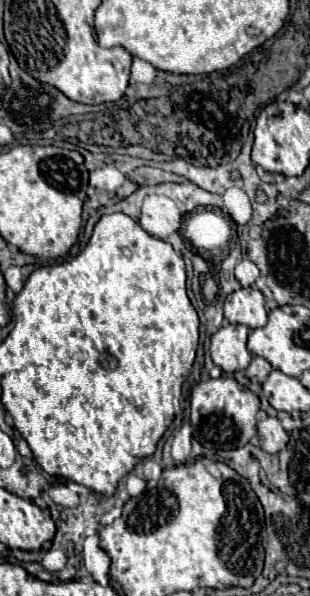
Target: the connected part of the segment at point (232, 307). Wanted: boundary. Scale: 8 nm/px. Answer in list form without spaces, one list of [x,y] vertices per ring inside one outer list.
[[[254,286],[232,292],[224,302],[224,316],[230,324],[244,324],[252,330],[264,326],[268,320],[264,294]]]

